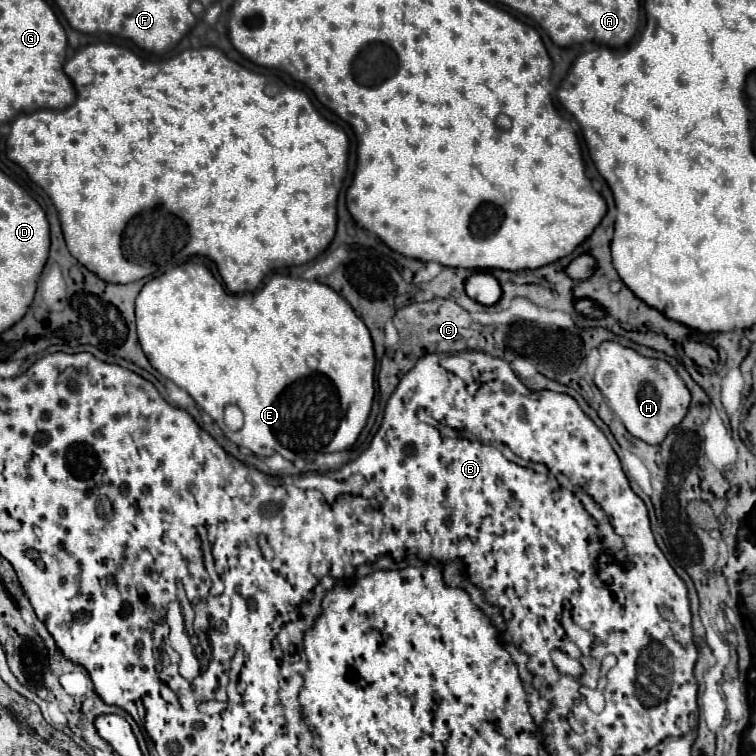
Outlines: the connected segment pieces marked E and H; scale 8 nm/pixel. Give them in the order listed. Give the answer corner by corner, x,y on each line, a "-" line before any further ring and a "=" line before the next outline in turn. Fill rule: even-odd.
187,261
181,265
177,265
165,273
154,277
145,283
145,287
141,289
141,293
137,295
135,301
135,315
137,315
137,335
139,335
139,343
143,347
143,353
147,355
149,363
167,379
171,379
175,385
179,385
181,389
185,389
195,403
213,417
213,421
223,429
223,433
239,447
245,447
249,451
253,451
259,457
271,457
275,453
283,455
285,459
305,459
311,461
313,453
335,453
335,451
343,451
347,447
351,447
359,433
363,431
365,423
367,423
371,407
373,403
373,395
375,395
375,353
373,353
373,341
369,329
365,327
365,323
353,313
351,305
339,295
335,293
331,287
317,283
317,281
305,281
305,279
295,279
290,275
274,274
263,285
261,291
247,293
247,295
231,295
223,289
223,285
211,275
211,271
195,261
-
227,405
237,405
243,415
245,415
245,423
239,431
231,431
225,427
223,423
223,409
=
605,341
599,347
601,361
595,369
595,385
607,399
611,411
623,421
625,429
649,443
657,445
665,439
671,427
681,423
687,413
691,395
675,369
661,359
647,359
633,349
627,349
615,341

